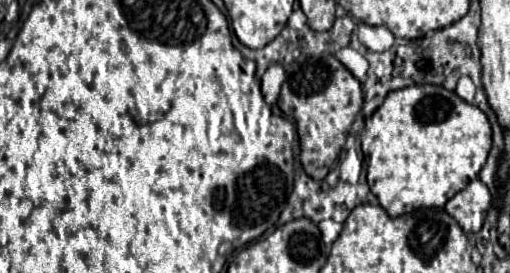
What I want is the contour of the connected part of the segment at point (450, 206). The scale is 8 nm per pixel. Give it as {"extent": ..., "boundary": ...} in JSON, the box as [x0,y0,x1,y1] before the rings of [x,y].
{"extent":[446,179,492,233],"boundary":[[[480,179],[470,181],[464,191],[456,193],[446,203],[448,215],[452,215],[466,233],[478,233],[482,229],[490,207],[492,207],[492,193]]]}

